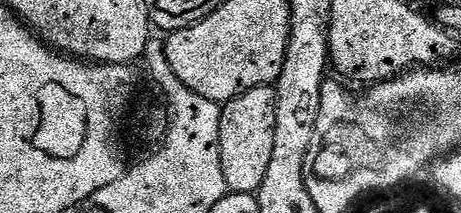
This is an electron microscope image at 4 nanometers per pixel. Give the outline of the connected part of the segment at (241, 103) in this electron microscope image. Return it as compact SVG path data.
M259 86L223 103L220 111L220 135L218 152L222 160L222 176L226 176L229 191L234 194L256 194L262 180L266 180L266 168L270 168L270 155L274 153L274 120L276 119L276 92L272 86Z

